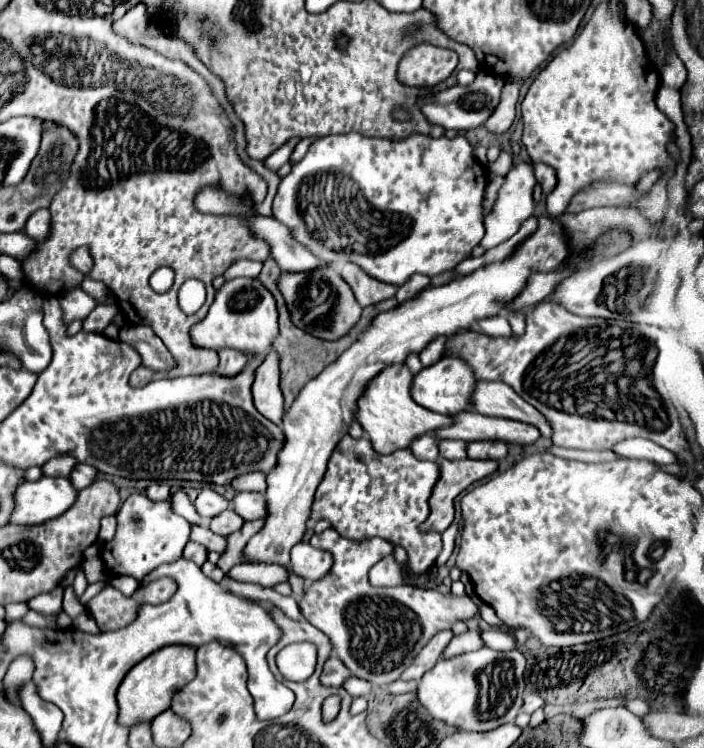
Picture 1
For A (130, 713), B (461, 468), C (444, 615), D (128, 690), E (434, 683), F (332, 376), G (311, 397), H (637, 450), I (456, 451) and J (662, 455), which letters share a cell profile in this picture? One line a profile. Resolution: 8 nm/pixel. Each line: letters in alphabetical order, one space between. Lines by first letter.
A D
B
C
E
F G
H J
I

